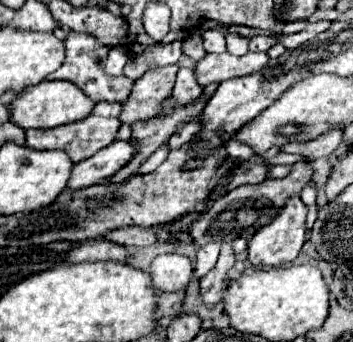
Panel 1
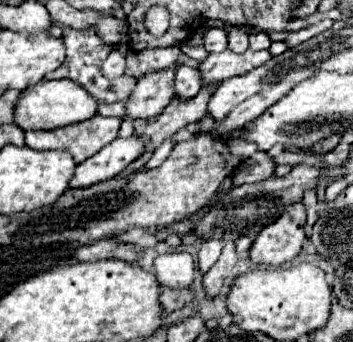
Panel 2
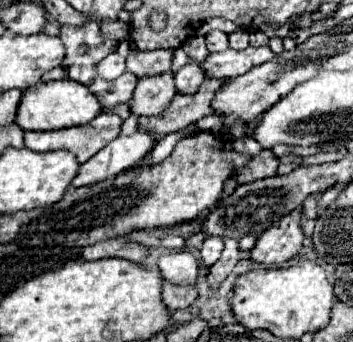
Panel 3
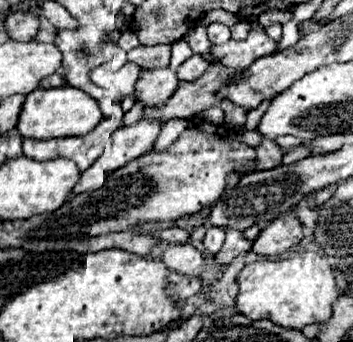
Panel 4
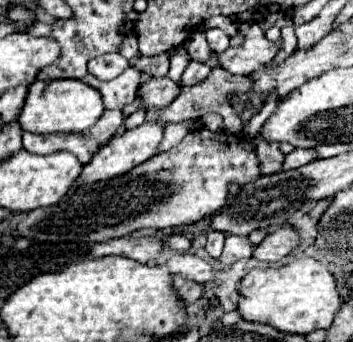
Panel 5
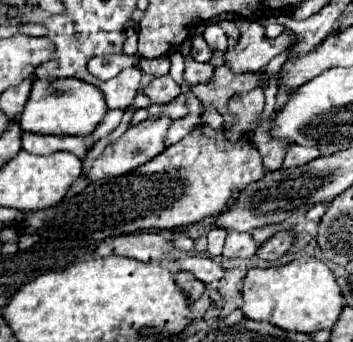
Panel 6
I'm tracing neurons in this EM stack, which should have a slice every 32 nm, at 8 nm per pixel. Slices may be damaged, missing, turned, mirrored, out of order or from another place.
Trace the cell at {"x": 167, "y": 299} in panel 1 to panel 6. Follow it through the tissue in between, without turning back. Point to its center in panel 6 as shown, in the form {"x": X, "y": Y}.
{"x": 191, "y": 286}

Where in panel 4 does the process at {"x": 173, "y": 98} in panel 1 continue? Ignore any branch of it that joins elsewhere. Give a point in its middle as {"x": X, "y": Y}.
{"x": 194, "y": 68}

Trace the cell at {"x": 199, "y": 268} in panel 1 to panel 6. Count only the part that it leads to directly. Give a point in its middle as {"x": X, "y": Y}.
{"x": 216, "y": 236}

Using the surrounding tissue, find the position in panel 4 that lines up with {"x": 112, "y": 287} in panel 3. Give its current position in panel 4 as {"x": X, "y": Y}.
{"x": 113, "y": 280}

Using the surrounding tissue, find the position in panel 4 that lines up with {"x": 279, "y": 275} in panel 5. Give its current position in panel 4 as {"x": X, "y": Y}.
{"x": 280, "y": 268}

